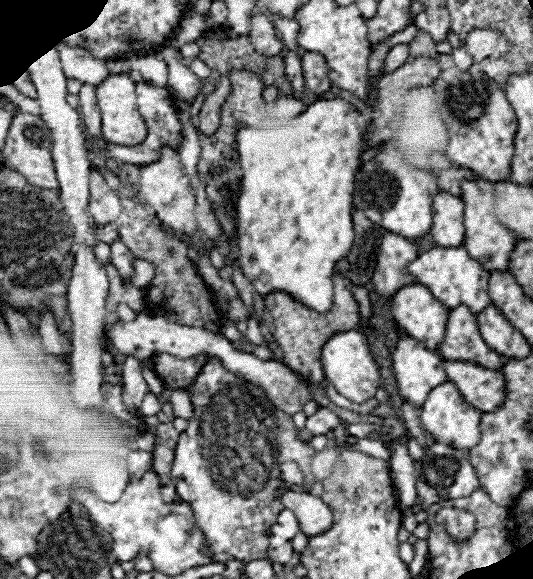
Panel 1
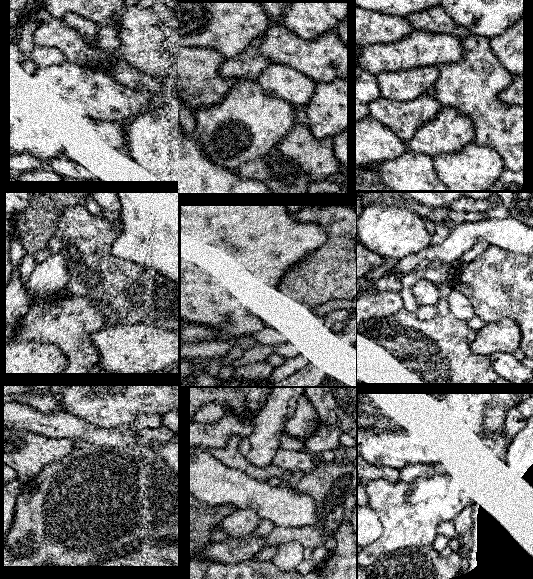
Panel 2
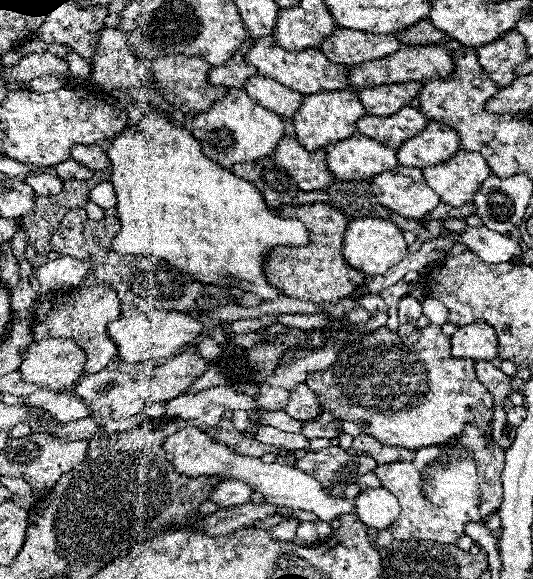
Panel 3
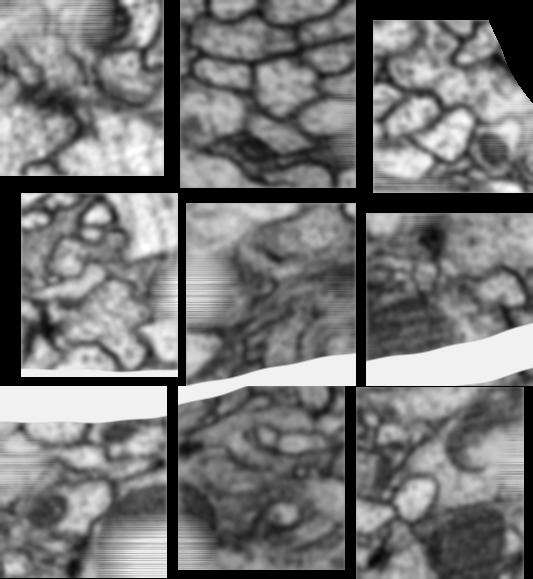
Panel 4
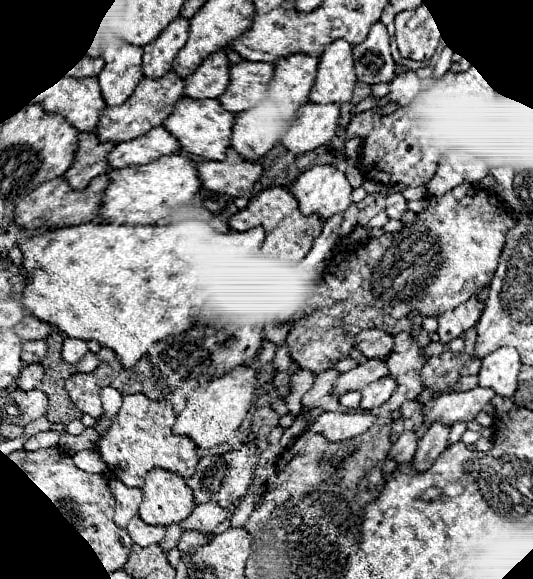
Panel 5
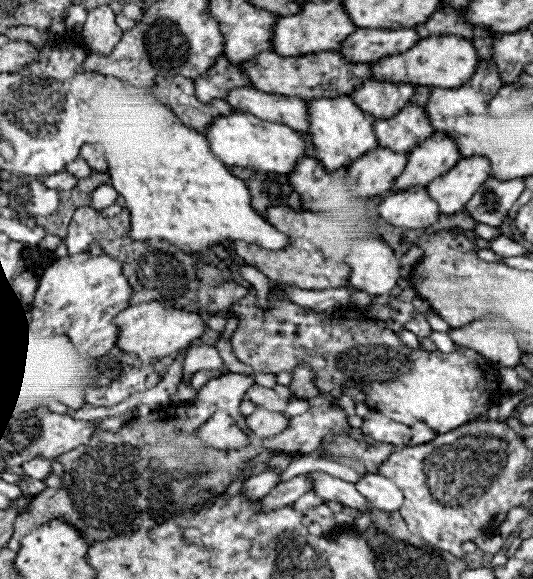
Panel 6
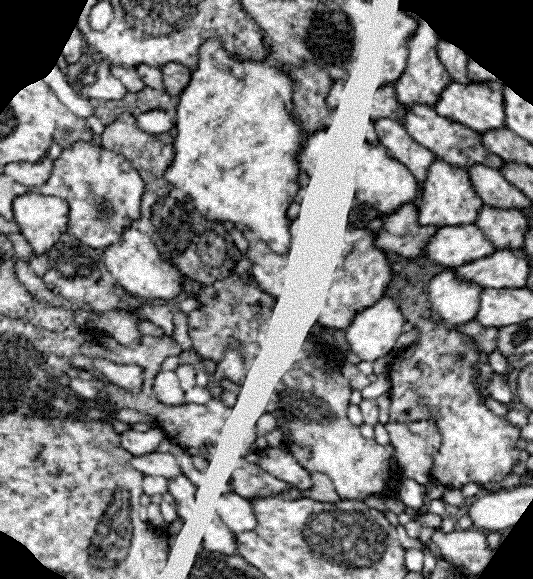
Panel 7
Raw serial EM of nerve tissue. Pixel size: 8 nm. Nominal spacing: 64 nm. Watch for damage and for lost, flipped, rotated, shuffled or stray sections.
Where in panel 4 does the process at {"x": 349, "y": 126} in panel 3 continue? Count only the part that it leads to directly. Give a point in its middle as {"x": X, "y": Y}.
{"x": 285, "y": 84}

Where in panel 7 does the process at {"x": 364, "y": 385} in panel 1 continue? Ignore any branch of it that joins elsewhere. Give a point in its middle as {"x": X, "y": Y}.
{"x": 376, "y": 332}

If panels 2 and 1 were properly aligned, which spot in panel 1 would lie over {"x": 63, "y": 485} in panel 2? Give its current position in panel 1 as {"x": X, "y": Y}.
{"x": 7, "y": 197}

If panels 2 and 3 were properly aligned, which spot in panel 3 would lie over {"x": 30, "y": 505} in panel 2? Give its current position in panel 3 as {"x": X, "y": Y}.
{"x": 39, "y": 522}

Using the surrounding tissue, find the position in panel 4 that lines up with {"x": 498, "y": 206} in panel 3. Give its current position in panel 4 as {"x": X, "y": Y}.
{"x": 492, "y": 152}

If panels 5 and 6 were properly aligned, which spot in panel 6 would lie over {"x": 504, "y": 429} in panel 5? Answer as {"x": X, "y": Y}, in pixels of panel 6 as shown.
{"x": 341, "y": 531}

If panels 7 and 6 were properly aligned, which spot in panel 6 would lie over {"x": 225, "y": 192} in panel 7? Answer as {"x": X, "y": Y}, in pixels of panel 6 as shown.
{"x": 186, "y": 216}

